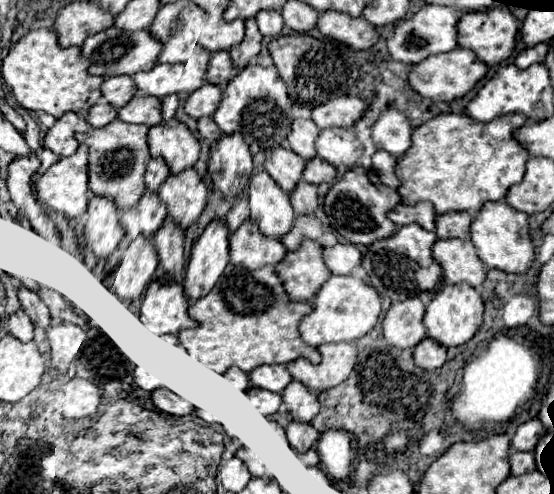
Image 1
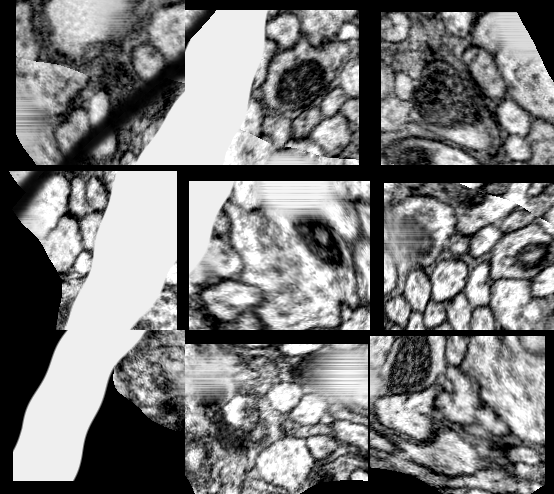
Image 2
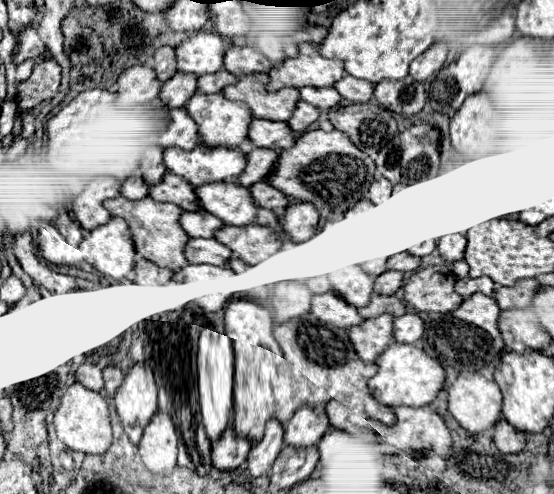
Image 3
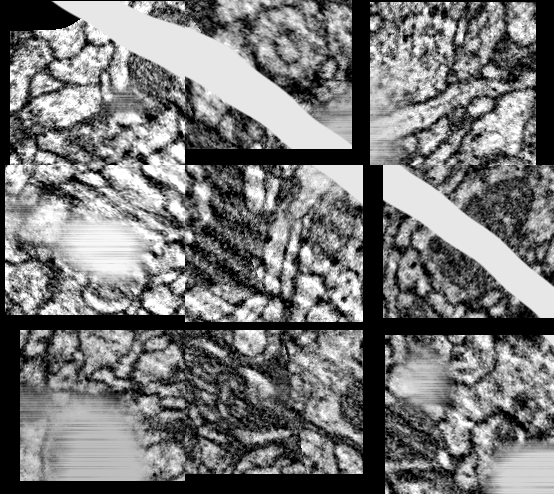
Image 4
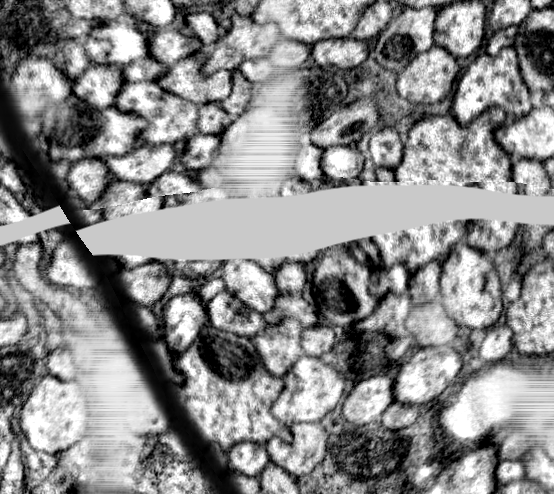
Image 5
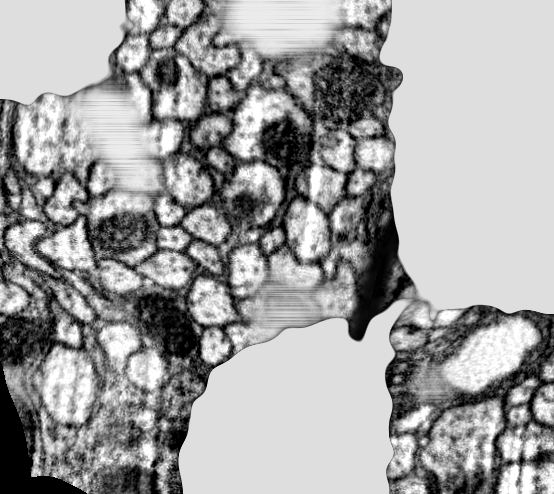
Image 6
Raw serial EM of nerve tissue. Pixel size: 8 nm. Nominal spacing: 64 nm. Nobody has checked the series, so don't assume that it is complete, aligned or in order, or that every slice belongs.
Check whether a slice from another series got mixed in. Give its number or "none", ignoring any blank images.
4

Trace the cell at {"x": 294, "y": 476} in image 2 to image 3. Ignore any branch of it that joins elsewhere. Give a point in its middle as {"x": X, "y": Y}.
{"x": 82, "y": 421}

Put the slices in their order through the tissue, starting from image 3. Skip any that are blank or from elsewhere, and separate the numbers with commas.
3, 5, 1, 6, 2

